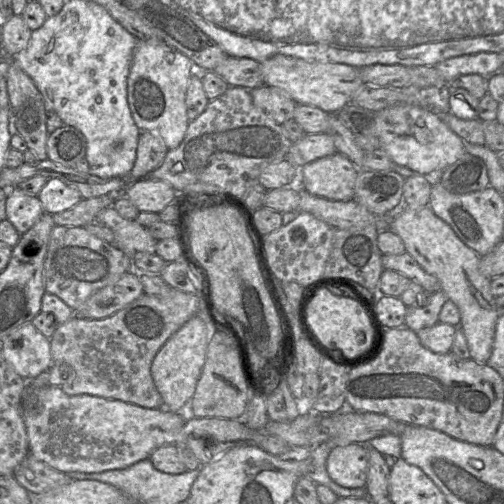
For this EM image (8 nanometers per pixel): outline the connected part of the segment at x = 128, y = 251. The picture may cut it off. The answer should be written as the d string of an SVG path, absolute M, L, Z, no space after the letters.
M111 205L101 210L97 217L115 235L115 246L130 258L137 252L156 253L156 240L149 230L136 220L127 220L119 215Z

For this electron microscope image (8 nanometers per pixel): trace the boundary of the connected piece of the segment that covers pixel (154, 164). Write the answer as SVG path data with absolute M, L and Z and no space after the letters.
M140 131L136 159L129 173L129 181L136 181L148 176L163 162L169 149L162 139L149 131Z

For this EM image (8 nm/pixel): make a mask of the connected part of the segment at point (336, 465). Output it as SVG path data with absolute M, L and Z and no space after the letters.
M351 443L331 450L326 461L330 478L345 488L364 488L368 477L368 446Z

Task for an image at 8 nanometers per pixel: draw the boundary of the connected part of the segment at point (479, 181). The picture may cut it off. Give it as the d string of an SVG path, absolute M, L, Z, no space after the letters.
M465 153L454 164L438 175L438 182L449 192L467 194L481 191L489 186L489 177L484 161Z

